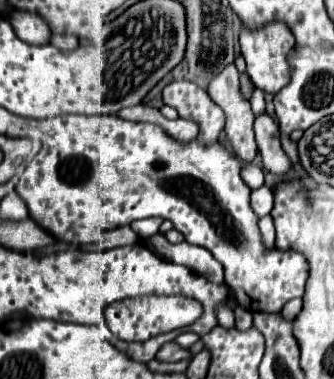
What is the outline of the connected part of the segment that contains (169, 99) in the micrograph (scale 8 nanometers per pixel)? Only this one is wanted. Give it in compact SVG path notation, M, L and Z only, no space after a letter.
M178 80L170 82L162 90L164 104L178 110L182 118L194 120L200 124L198 140L204 144L212 144L220 138L220 132L224 130L224 112L220 106L216 106L204 88L194 86L192 82Z

